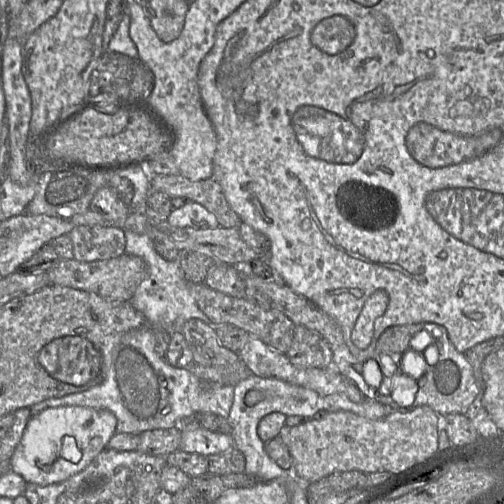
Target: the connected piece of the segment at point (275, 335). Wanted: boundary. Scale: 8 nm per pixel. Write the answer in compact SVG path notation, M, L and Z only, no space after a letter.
M189 283L189 289L201 311L209 318L213 325L230 324L245 330L249 336L260 339L271 349L287 354L293 337L295 324L278 308L265 310L246 298L236 298L212 288L204 283Z

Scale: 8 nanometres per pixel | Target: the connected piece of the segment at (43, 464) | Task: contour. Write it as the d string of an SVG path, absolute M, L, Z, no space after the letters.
M82 406L48 408L32 416L14 454L10 459L11 471L21 475L27 483L50 485L63 482L85 469L108 445L116 433L117 418L109 410Z

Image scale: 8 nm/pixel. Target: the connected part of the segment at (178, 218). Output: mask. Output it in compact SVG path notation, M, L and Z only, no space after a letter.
M187 201L182 207L173 209L167 222L179 228L214 229L219 227L216 217L195 201Z

